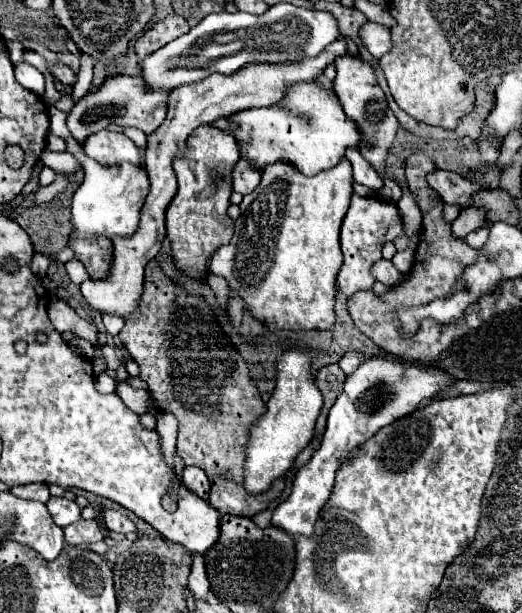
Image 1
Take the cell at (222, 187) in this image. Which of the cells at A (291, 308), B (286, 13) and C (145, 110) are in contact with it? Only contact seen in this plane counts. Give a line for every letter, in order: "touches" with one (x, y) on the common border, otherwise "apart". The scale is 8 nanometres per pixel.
A: touches (220, 247)
B: apart
C: apart

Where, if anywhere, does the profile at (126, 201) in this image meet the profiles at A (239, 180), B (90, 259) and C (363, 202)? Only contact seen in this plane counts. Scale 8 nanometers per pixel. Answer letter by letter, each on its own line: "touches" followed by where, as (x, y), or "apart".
A: apart
B: touches (93, 238)
C: apart

